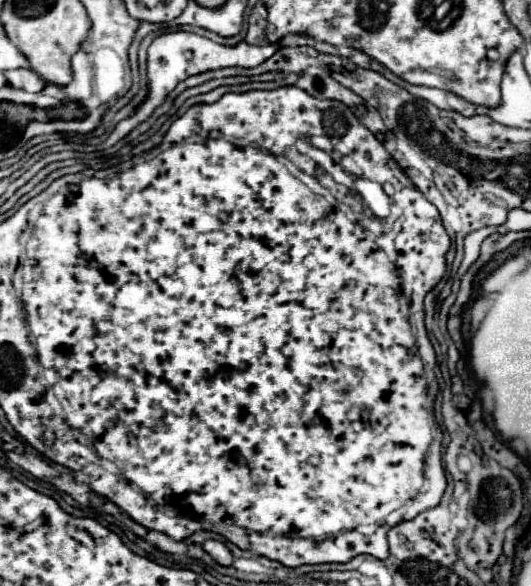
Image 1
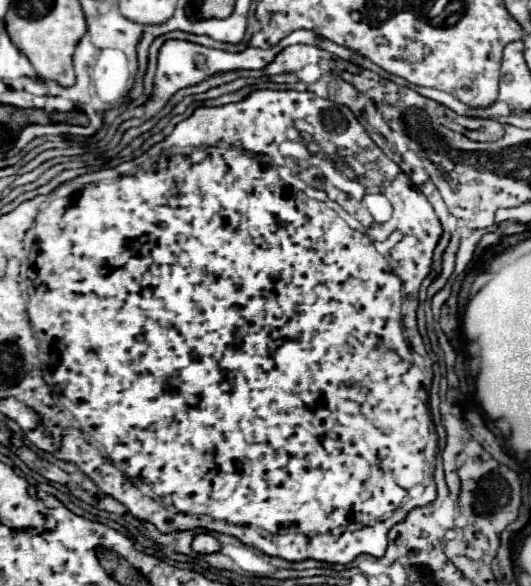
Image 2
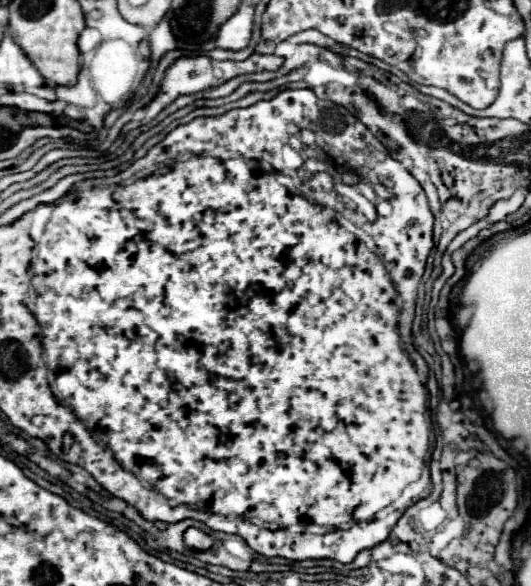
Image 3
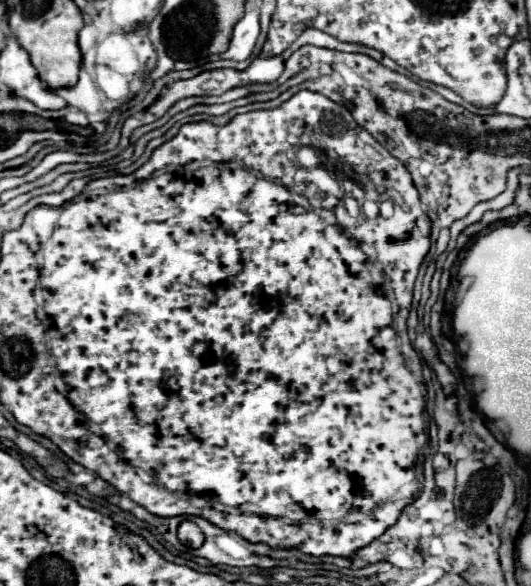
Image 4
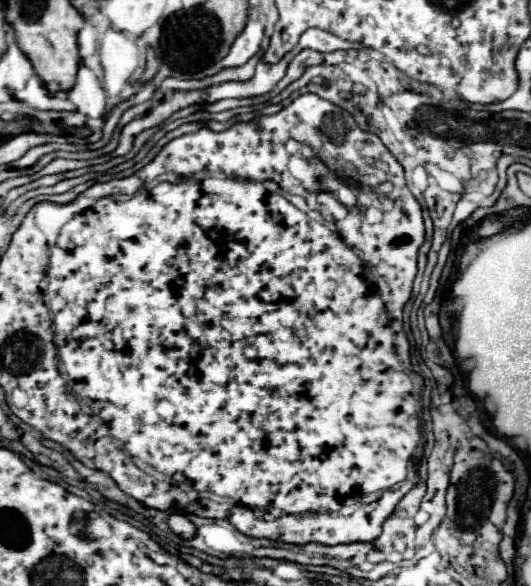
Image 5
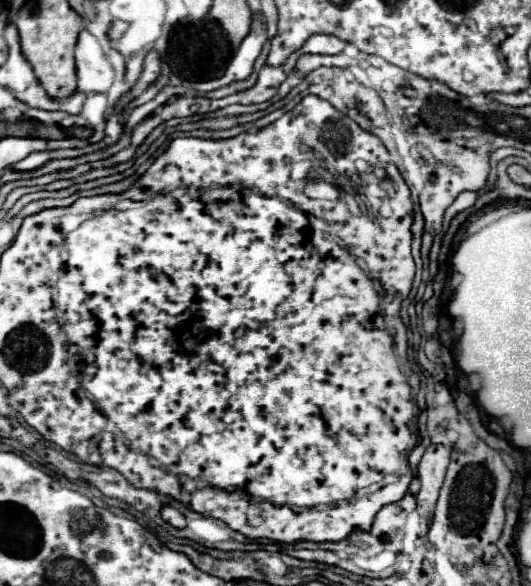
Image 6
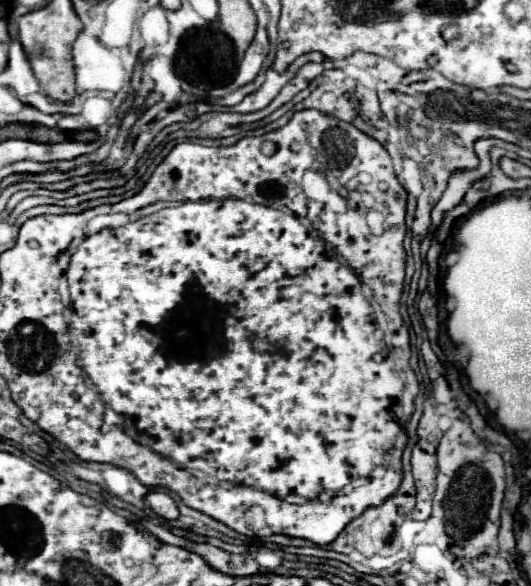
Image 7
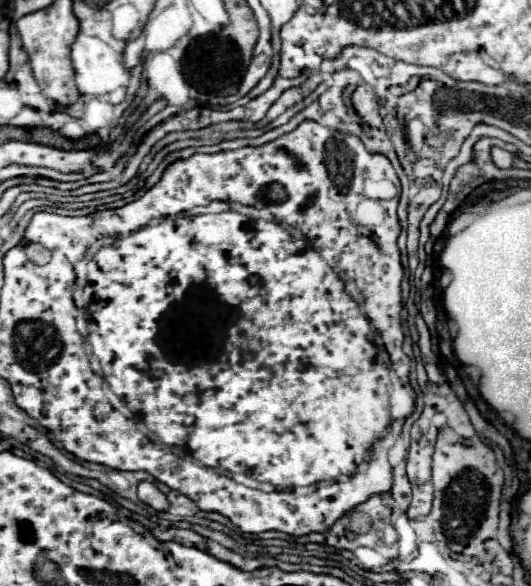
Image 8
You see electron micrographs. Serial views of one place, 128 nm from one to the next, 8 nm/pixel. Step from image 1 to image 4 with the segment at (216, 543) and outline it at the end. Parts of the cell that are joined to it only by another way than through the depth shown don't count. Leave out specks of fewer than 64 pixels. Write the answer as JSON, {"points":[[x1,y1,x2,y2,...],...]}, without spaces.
{"points":[[182,520,178,524,178,538,180,538,182,544,186,544,190,548,200,548,202,542,204,542,202,530,192,520]]}

